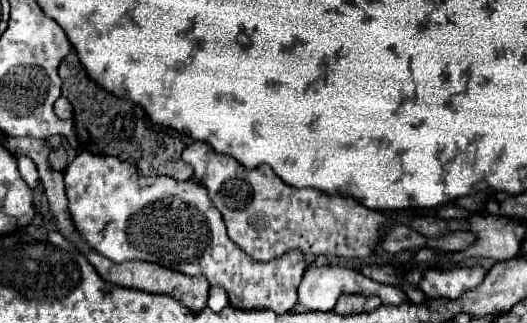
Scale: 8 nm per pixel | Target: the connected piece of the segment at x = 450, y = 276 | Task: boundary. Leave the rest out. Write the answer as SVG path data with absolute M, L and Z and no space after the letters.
M481 265L475 267L453 267L447 271L427 271L423 275L423 279L419 281L419 289L427 295L427 297L447 297L447 299L455 299L459 295L463 295L465 291L475 289L483 277L485 277L487 269Z

